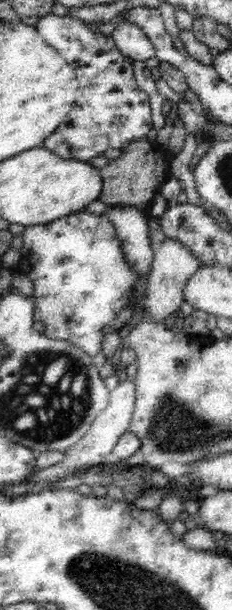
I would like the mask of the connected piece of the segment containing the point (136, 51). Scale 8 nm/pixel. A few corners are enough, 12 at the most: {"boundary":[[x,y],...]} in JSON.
{"boundary":[[127,16],[113,23],[112,36],[133,61],[155,57],[150,38]]}

